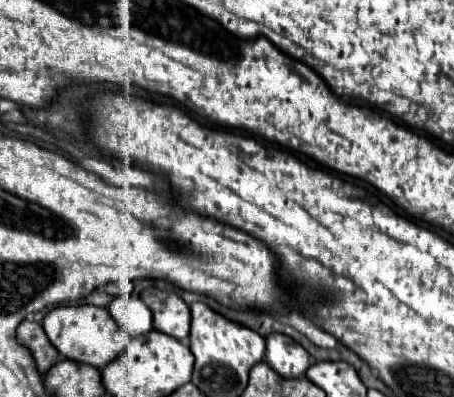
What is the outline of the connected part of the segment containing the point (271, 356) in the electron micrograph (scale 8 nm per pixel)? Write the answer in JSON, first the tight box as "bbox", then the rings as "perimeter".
{"bbox":[264,334,310,378],"perimeter":[[[284,334],[266,336],[266,358],[264,358],[280,376],[300,378],[310,366],[310,354]]]}

